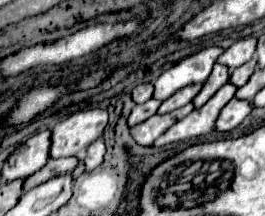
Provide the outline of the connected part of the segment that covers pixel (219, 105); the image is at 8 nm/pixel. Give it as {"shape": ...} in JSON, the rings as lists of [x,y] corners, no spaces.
{"shape":[[[232,83],[224,85],[222,89],[216,91],[216,95],[202,105],[200,109],[194,109],[190,115],[186,115],[184,119],[180,119],[178,123],[174,123],[164,135],[160,135],[156,139],[156,147],[174,143],[174,141],[184,141],[190,137],[198,137],[198,135],[206,135],[212,133],[216,127],[216,119],[220,115],[220,111],[224,109],[224,105],[234,97],[236,87]]]}

